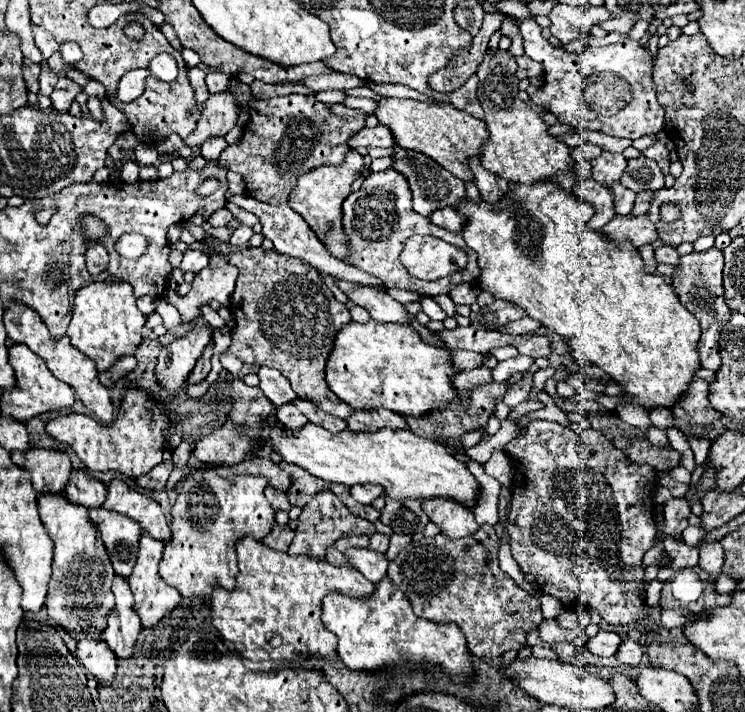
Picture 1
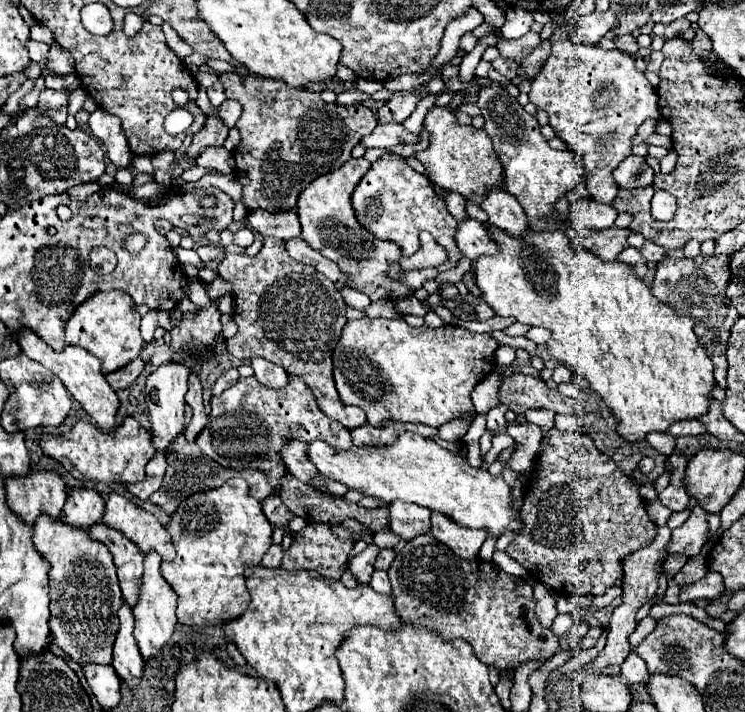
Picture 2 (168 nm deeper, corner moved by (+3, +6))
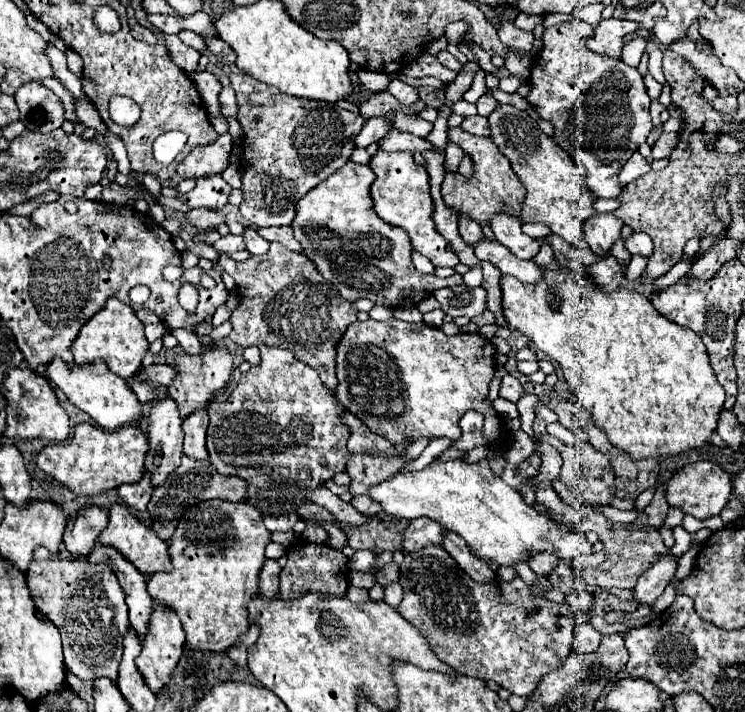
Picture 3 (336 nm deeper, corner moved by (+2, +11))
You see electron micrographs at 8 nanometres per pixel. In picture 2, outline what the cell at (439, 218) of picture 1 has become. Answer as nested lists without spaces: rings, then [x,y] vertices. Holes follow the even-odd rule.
[[[469,216],[457,224],[455,242],[457,242],[459,250],[465,254],[465,258],[469,258],[469,260],[473,260],[481,254],[495,254],[497,252],[497,244],[489,238],[485,224],[481,224]]]

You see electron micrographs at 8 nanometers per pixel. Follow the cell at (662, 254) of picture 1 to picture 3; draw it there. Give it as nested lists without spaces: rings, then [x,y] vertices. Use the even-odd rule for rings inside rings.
[[[632,233],[626,241],[624,241],[624,245],[626,245],[626,249],[634,255],[634,253],[638,253],[638,255],[644,255],[644,257],[648,257],[650,253],[652,253],[652,239],[646,235],[646,233]]]

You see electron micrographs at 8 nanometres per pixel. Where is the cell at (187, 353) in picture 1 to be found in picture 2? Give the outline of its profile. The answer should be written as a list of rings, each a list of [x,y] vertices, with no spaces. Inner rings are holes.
[[[167,362],[161,364],[153,374],[147,378],[145,386],[145,402],[151,414],[151,432],[153,432],[153,444],[155,450],[167,450],[169,442],[183,432],[185,420],[183,420],[183,410],[185,410],[185,394],[187,394],[187,378],[189,378],[189,366],[183,362]]]

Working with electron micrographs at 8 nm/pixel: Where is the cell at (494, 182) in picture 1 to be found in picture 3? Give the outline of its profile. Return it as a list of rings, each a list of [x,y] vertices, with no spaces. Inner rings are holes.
[[[496,215],[492,221],[492,231],[496,235],[496,241],[502,243],[510,253],[514,253],[518,259],[534,259],[534,255],[540,249],[540,243],[526,233],[522,233],[520,219],[514,219],[510,215]]]

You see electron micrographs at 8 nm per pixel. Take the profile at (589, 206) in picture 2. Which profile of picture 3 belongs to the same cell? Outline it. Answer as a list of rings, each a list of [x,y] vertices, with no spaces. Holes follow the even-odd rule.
[[[596,215],[586,223],[586,241],[594,255],[608,257],[612,255],[612,245],[620,239],[622,221],[614,215]]]

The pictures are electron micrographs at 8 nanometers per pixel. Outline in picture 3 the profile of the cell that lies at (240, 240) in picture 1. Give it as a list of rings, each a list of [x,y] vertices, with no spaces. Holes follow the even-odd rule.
[[[246,229],[244,233],[244,241],[246,241],[246,249],[252,253],[252,255],[264,255],[270,247],[270,243],[262,237],[258,237],[258,233],[254,229]]]

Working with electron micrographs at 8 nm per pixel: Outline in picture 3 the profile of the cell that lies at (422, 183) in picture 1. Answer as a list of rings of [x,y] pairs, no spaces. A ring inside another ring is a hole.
[[[468,217],[458,219],[458,231],[464,239],[464,243],[468,243],[470,247],[476,247],[476,243],[482,241],[482,229],[476,221],[470,221]]]

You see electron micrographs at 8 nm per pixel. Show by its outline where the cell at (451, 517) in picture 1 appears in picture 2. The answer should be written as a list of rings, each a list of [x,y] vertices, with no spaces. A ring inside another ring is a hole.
[[[431,512],[431,534],[439,542],[447,544],[459,558],[475,558],[481,544],[489,536],[485,528],[479,530],[465,528],[445,518],[445,514],[435,514],[435,512]]]

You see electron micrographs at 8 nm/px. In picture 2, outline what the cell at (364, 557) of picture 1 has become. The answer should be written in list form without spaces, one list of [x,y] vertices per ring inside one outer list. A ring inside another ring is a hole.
[[[373,570],[369,584],[371,584],[373,590],[377,590],[381,594],[391,594],[391,584],[389,584],[389,578],[387,578],[385,570]]]

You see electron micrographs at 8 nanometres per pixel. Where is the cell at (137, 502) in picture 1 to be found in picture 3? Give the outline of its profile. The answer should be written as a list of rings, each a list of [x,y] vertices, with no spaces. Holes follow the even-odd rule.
[[[114,505],[108,511],[108,527],[102,531],[102,535],[98,537],[98,541],[106,547],[114,547],[118,553],[122,553],[144,577],[150,577],[158,571],[170,571],[172,569],[172,561],[168,555],[168,545],[154,537],[152,529],[146,527],[144,523],[140,523],[134,515],[130,515],[130,511],[124,505]]]

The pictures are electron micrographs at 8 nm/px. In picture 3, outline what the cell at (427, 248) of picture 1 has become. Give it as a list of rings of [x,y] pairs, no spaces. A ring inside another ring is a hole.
[[[348,161],[298,203],[298,213],[290,227],[318,273],[330,281],[346,301],[354,303],[364,297],[388,309],[416,307],[436,289],[462,285],[462,275],[440,279],[436,275],[422,275],[414,269],[408,233],[382,221],[374,213],[370,197],[374,179],[368,165]]]

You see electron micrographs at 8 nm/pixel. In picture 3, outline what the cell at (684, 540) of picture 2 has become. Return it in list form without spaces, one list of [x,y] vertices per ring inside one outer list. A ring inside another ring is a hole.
[[[666,553],[666,557],[662,557],[662,561],[658,561],[658,565],[654,565],[654,569],[648,569],[638,579],[638,585],[634,587],[634,593],[632,593],[632,601],[636,603],[636,607],[654,603],[662,595],[662,591],[666,589],[666,585],[674,577],[674,573],[676,573],[676,559],[672,559]]]

